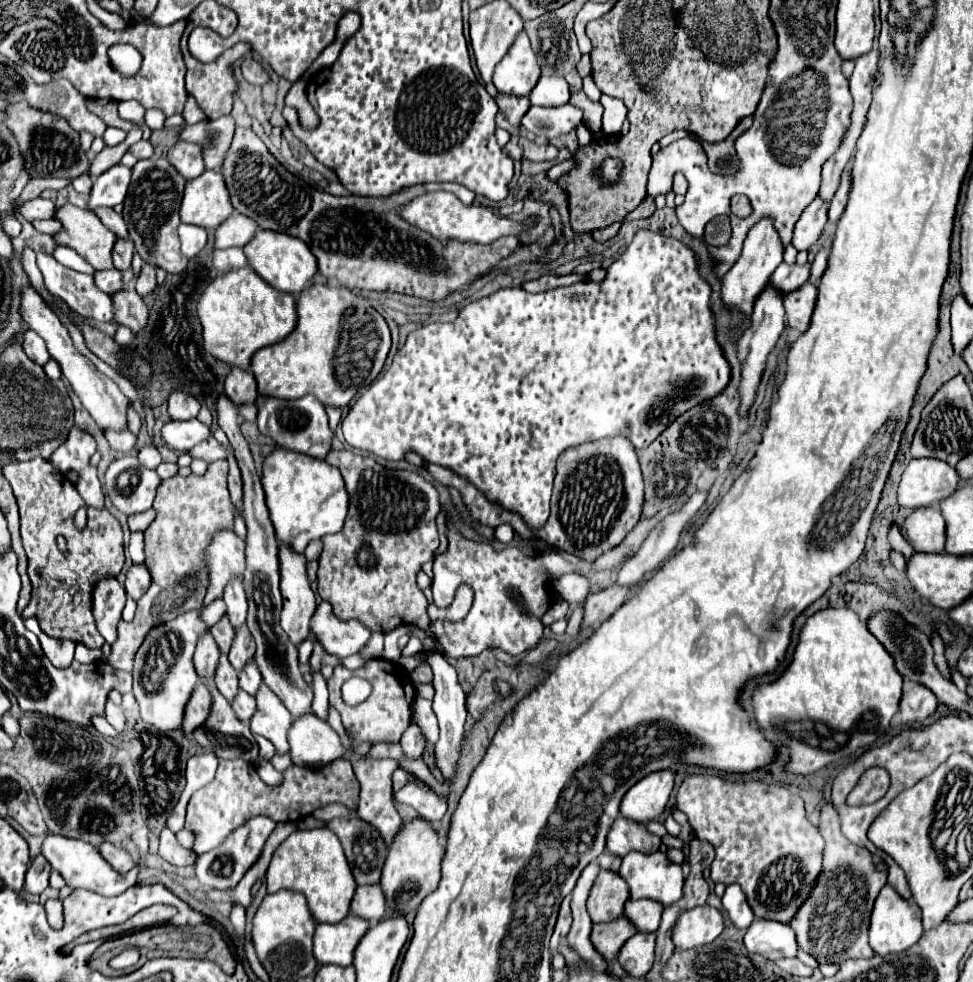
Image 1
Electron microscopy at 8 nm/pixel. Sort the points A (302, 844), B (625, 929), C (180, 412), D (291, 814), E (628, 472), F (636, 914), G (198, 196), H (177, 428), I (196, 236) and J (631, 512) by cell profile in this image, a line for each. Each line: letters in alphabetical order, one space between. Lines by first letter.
A
B
C
D
E J
F
G
H
I

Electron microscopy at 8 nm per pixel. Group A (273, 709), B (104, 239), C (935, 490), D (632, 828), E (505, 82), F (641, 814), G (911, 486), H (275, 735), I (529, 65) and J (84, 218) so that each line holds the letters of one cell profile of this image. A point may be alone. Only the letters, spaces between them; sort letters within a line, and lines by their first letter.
A H
B J
C G
D
E I
F

